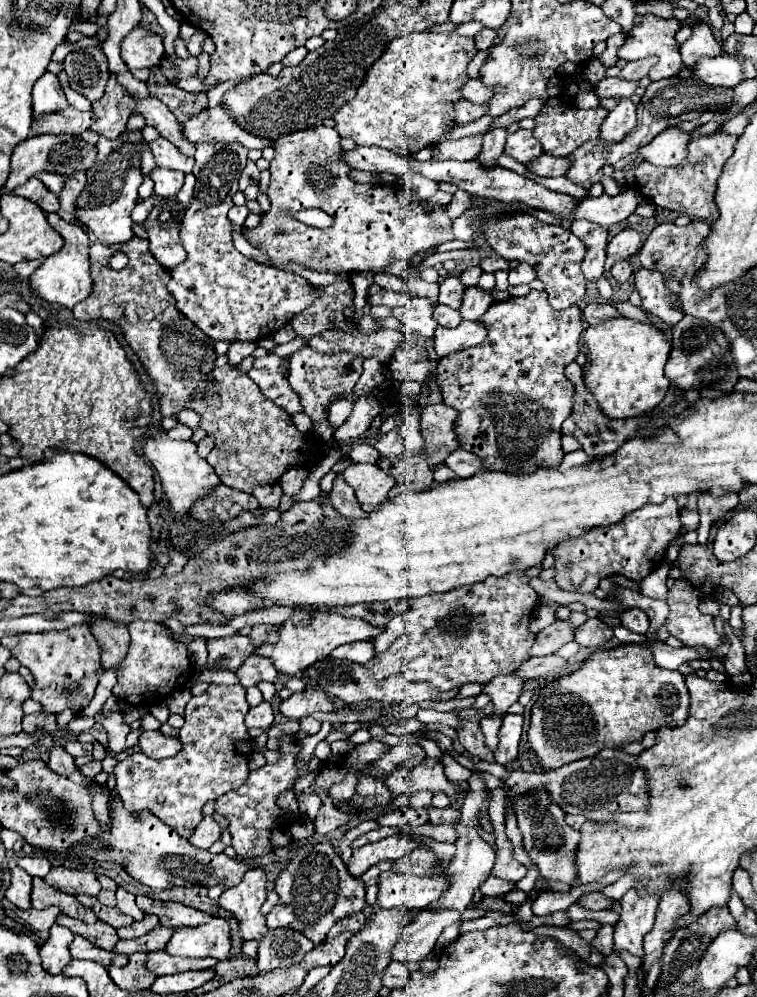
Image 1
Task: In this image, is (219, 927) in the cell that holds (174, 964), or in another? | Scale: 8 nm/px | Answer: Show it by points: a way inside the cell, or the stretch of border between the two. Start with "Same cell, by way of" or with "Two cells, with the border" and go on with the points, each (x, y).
Two cells, with the border (164, 949), (166, 950), (166, 952), (172, 954), (172, 956), (181, 956), (186, 958), (212, 957), (213, 959), (218, 959), (219, 961)

